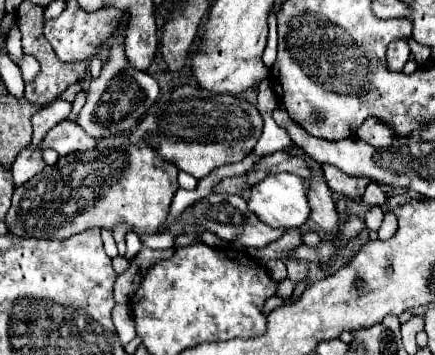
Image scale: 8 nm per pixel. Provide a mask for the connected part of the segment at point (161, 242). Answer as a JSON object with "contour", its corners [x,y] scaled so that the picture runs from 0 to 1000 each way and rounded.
{"contour":[[[379,654],[379,659],[352,659],[352,665],[324,665],[329,693],[338,699],[398,699],[402,665]]]}

